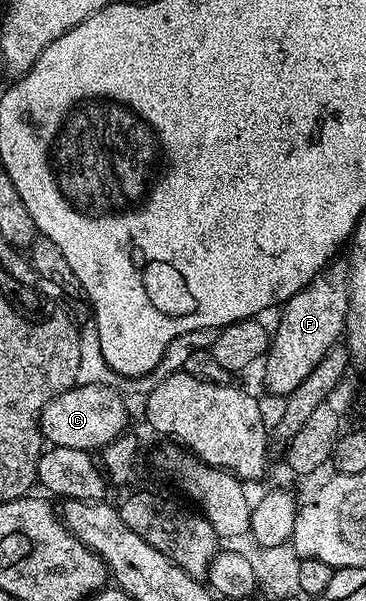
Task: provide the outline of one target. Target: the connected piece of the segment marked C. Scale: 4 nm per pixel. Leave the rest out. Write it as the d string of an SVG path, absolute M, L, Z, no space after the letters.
M77 384L61 397L55 397L40 413L40 433L49 446L100 451L121 436L127 425L128 409L108 385Z

